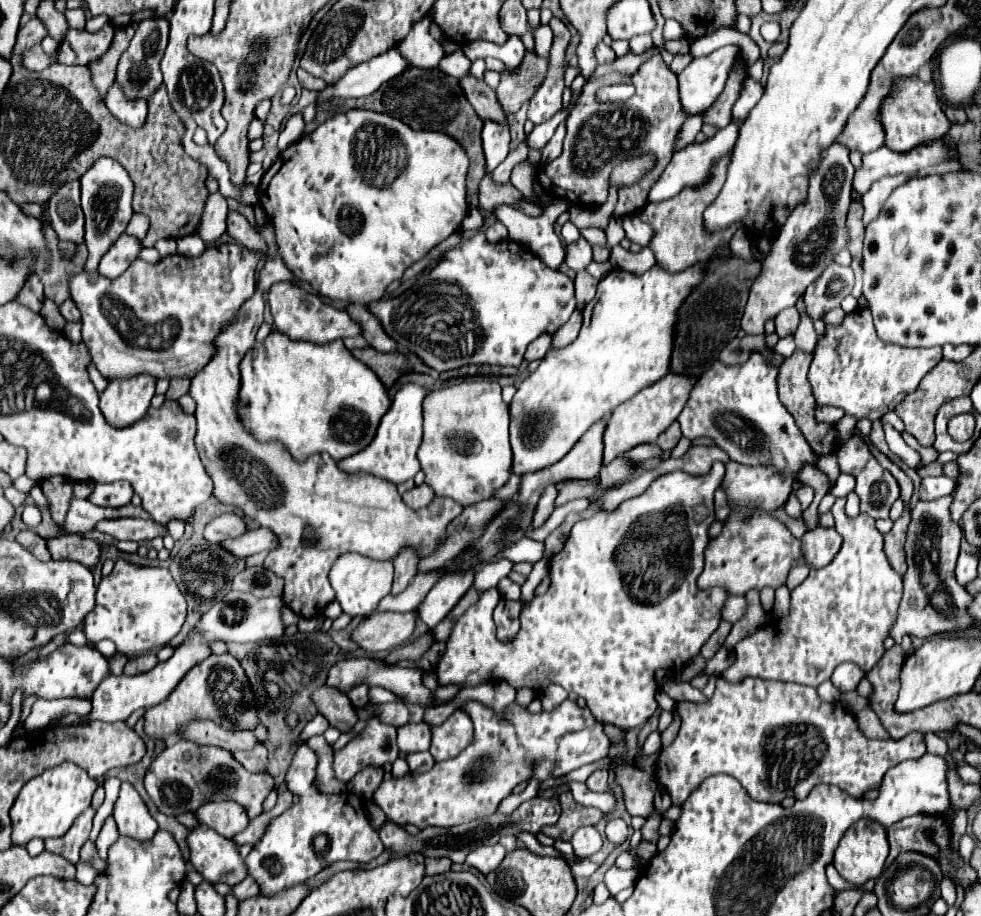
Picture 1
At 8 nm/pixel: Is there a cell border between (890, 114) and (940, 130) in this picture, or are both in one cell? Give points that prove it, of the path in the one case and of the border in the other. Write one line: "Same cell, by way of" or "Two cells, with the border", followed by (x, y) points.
Same cell, by way of (920, 120)

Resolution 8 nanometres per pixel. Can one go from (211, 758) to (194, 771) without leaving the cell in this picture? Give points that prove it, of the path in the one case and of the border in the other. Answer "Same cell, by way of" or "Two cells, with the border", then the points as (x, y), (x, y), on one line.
Same cell, by way of (204, 767)

